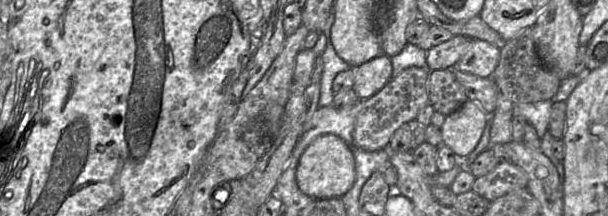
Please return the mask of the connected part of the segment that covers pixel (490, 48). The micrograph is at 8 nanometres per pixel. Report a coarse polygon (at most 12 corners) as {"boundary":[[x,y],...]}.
{"boundary":[[471,39],[455,68],[491,78],[500,51],[487,41]]}

